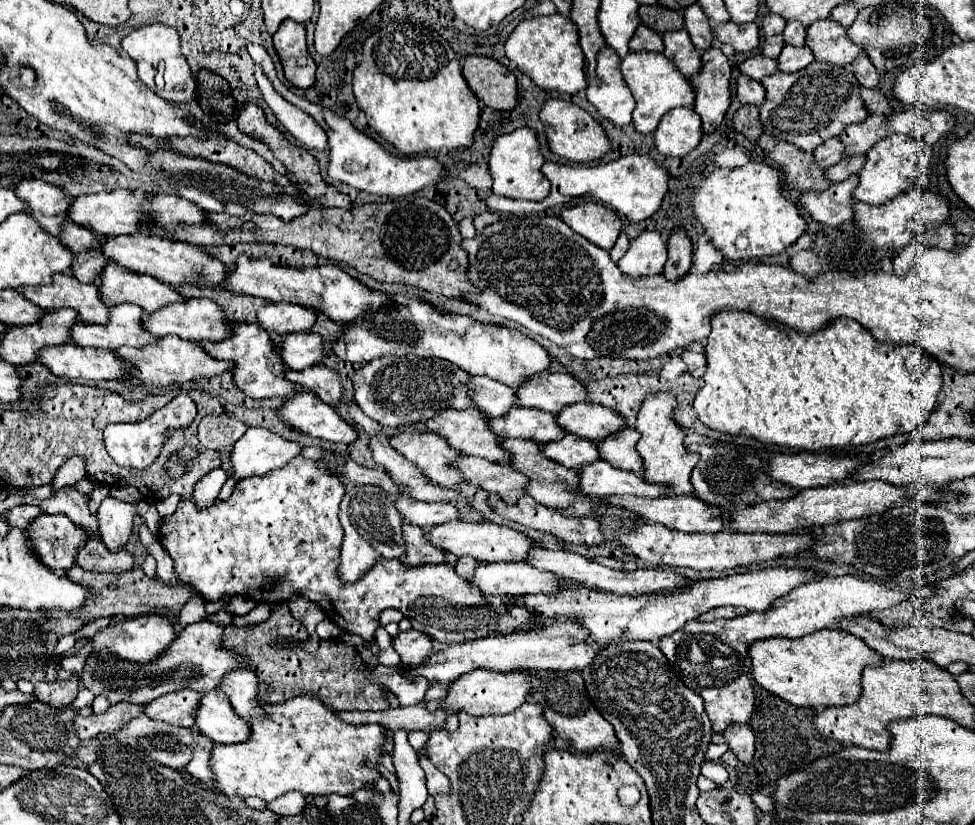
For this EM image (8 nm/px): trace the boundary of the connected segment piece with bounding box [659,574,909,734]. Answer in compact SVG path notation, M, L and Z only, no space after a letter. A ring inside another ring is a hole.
M825 576L823 580L793 588L787 596L773 602L769 612L749 612L733 620L715 622L687 622L679 632L663 636L659 648L667 654L669 664L681 676L681 680L705 700L705 712L713 724L715 734L723 734L731 724L743 724L751 720L755 708L755 692L749 680L751 658L749 648L757 640L767 638L801 638L821 628L831 628L841 618L849 618L863 612L891 608L903 602L909 592L899 584L883 584L875 580L863 580L861 576Z

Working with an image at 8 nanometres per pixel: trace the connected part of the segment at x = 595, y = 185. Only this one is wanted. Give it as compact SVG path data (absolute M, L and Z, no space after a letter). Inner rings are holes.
M629 154L619 160L599 164L599 166L569 166L569 164L557 164L557 162L545 162L543 164L543 174L551 180L551 194L541 200L541 202L527 202L527 200L511 200L505 196L491 194L487 198L487 206L493 212L509 212L509 214L533 214L533 212L543 212L553 206L571 206L577 202L587 202L587 200L597 200L619 214L627 216L631 222L643 222L651 218L659 206L663 196L667 194L667 182L669 182L669 172L665 166L661 166L657 160L649 156L639 156L639 154Z

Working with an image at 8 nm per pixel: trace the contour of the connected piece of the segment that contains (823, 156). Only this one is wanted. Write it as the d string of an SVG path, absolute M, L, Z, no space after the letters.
M831 138L831 140L823 142L813 154L815 154L819 166L829 168L829 166L835 166L843 158L843 144L839 138Z

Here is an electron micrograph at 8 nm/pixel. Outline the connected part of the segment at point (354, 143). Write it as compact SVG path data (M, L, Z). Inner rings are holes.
M325 108L321 112L321 126L325 128L329 136L329 176L333 180L345 182L353 188L377 194L377 196L391 196L401 198L409 196L413 192L419 192L427 186L435 186L445 178L445 166L431 156L419 156L419 158L403 158L395 156L389 150L385 150L379 142L373 138L361 134L351 126L345 118L325 118Z

